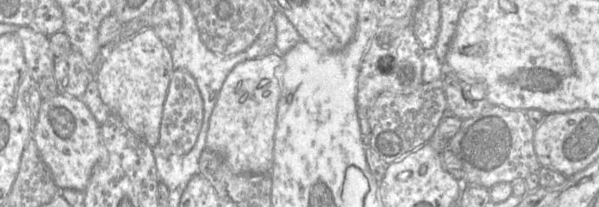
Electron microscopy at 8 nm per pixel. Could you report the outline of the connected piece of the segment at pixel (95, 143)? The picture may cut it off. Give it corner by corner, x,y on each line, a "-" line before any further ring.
58,93
50,99
42,100
39,116
33,127
33,137
41,159
60,191
86,190
93,170
103,156
100,127
81,98

